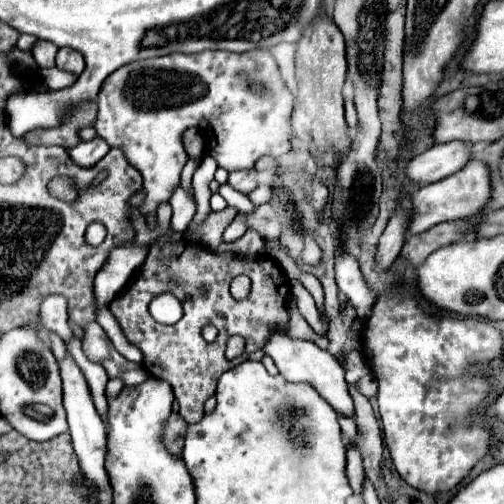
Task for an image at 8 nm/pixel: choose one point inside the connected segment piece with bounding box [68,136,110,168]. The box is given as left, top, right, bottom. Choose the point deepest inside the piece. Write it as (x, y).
(86, 154)

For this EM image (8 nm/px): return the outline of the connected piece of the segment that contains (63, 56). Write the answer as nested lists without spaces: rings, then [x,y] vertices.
[[[60,48],[58,56],[56,56],[56,66],[60,70],[72,72],[72,74],[82,74],[86,64],[84,64],[84,56],[72,48]]]

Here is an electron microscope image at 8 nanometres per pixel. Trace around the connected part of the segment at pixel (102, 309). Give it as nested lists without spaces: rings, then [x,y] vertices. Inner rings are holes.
[[[124,242],[122,246],[118,246],[118,248],[114,248],[114,250],[110,252],[110,256],[108,256],[106,264],[100,268],[100,272],[98,272],[98,274],[96,274],[96,278],[94,278],[96,322],[98,322],[104,330],[106,330],[106,334],[108,334],[108,338],[112,340],[112,344],[116,346],[116,350],[118,350],[124,358],[128,358],[130,362],[138,362],[138,364],[142,364],[142,352],[126,340],[126,336],[124,336],[124,332],[122,332],[120,324],[116,322],[114,314],[110,312],[110,302],[116,298],[116,294],[118,294],[118,292],[122,292],[122,290],[124,290],[124,286],[130,282],[130,278],[132,278],[132,276],[140,270],[142,262],[146,260],[146,254],[148,254],[146,246],[136,246],[134,242]]]

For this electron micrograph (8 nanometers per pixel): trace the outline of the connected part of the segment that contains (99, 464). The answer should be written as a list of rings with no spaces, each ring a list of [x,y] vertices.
[[[66,356],[66,358],[60,362],[60,370],[62,370],[62,382],[64,382],[64,408],[66,408],[66,414],[68,414],[72,444],[74,444],[74,450],[76,450],[76,454],[78,454],[80,468],[82,468],[84,476],[86,476],[96,488],[100,488],[100,490],[110,490],[108,474],[106,474],[106,470],[104,470],[104,460],[106,460],[106,426],[104,426],[100,414],[96,412],[90,386],[88,386],[88,382],[86,382],[82,370],[78,368],[78,364],[74,362],[72,356]]]

